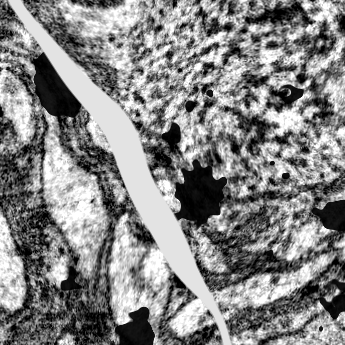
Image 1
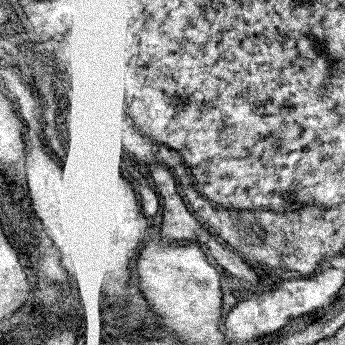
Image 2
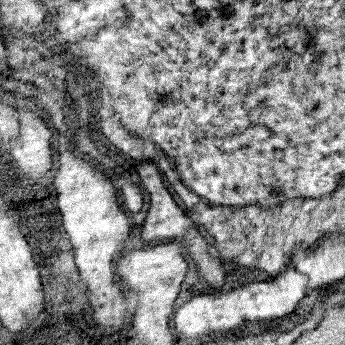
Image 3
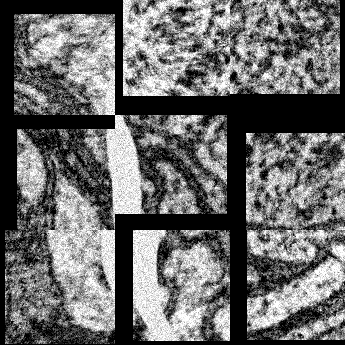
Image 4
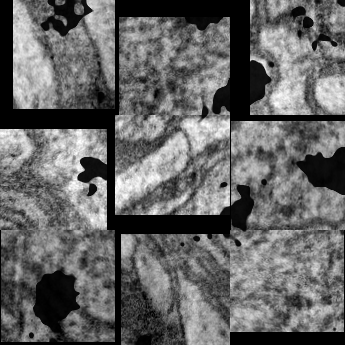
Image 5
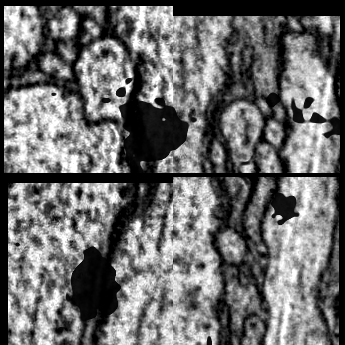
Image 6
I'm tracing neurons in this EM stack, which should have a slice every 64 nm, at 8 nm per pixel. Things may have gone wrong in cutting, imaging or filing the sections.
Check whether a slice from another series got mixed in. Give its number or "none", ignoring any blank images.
6

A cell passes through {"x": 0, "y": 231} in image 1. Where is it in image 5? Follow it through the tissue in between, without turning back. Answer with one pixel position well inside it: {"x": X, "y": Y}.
{"x": 18, "y": 43}

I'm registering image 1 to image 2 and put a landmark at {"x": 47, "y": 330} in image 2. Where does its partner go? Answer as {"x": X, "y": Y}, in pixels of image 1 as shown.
{"x": 54, "y": 340}

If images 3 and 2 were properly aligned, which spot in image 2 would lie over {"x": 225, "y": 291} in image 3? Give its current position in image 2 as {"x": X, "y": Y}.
{"x": 266, "y": 295}

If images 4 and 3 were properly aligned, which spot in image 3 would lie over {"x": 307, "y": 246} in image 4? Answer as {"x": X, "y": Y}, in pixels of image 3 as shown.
{"x": 273, "y": 251}

